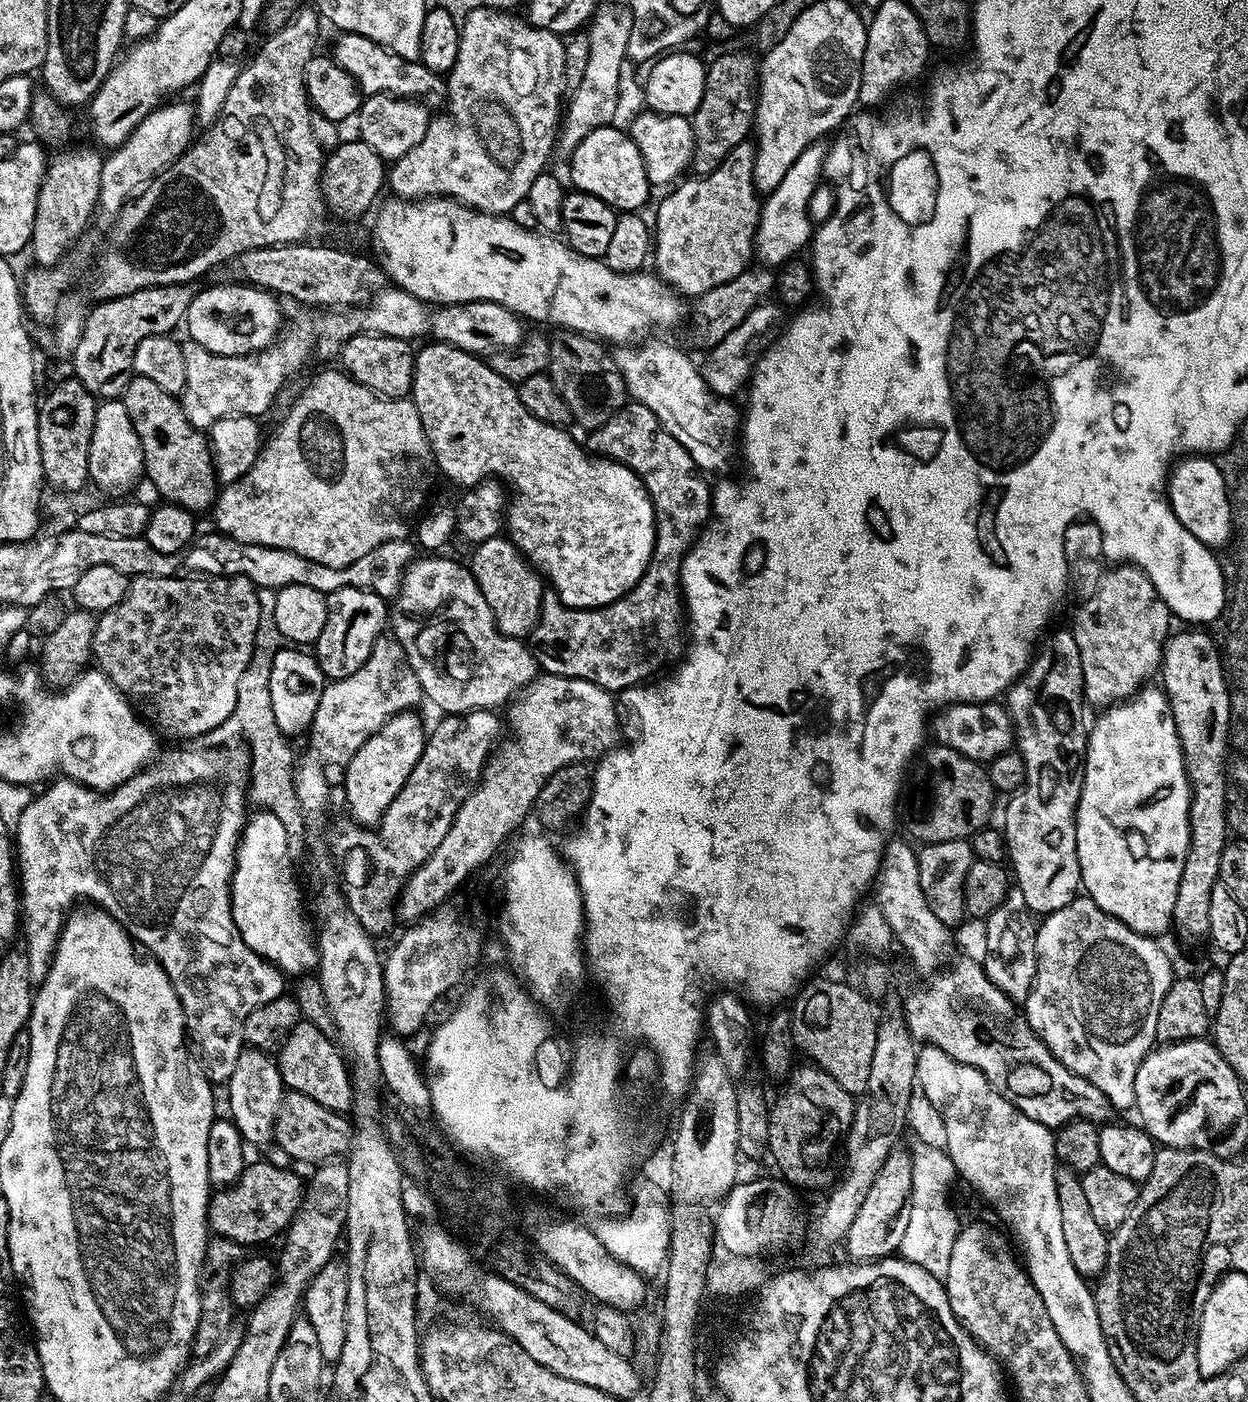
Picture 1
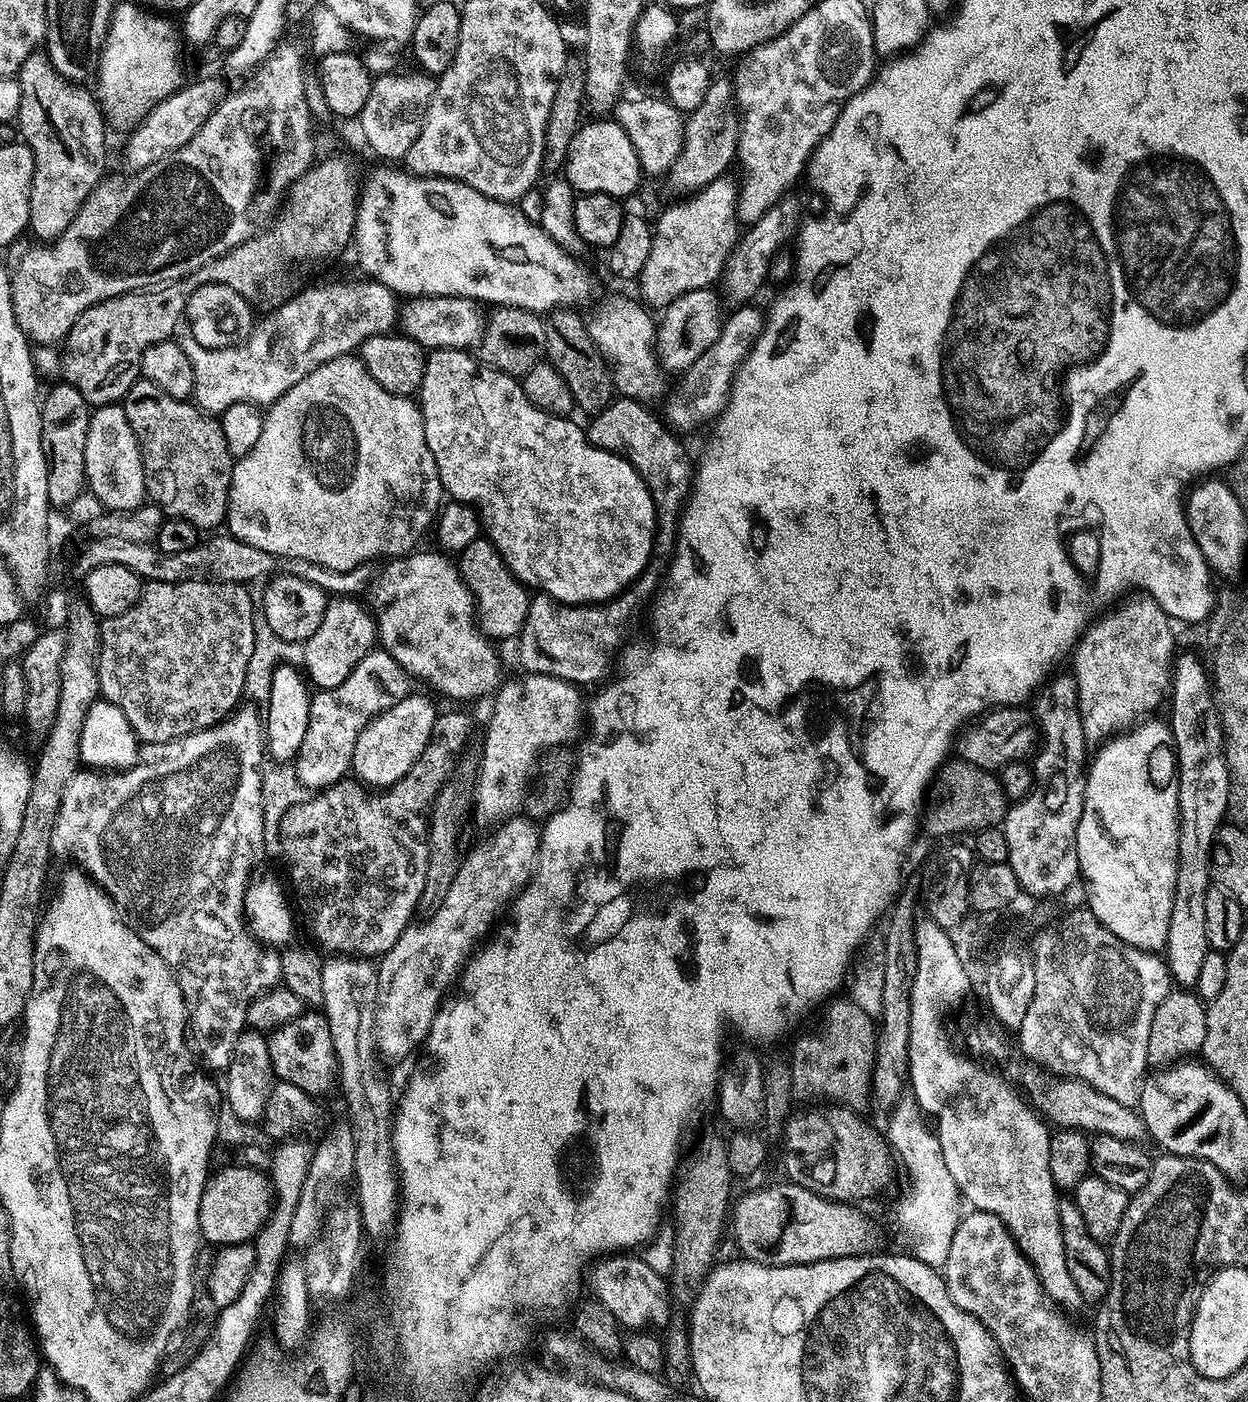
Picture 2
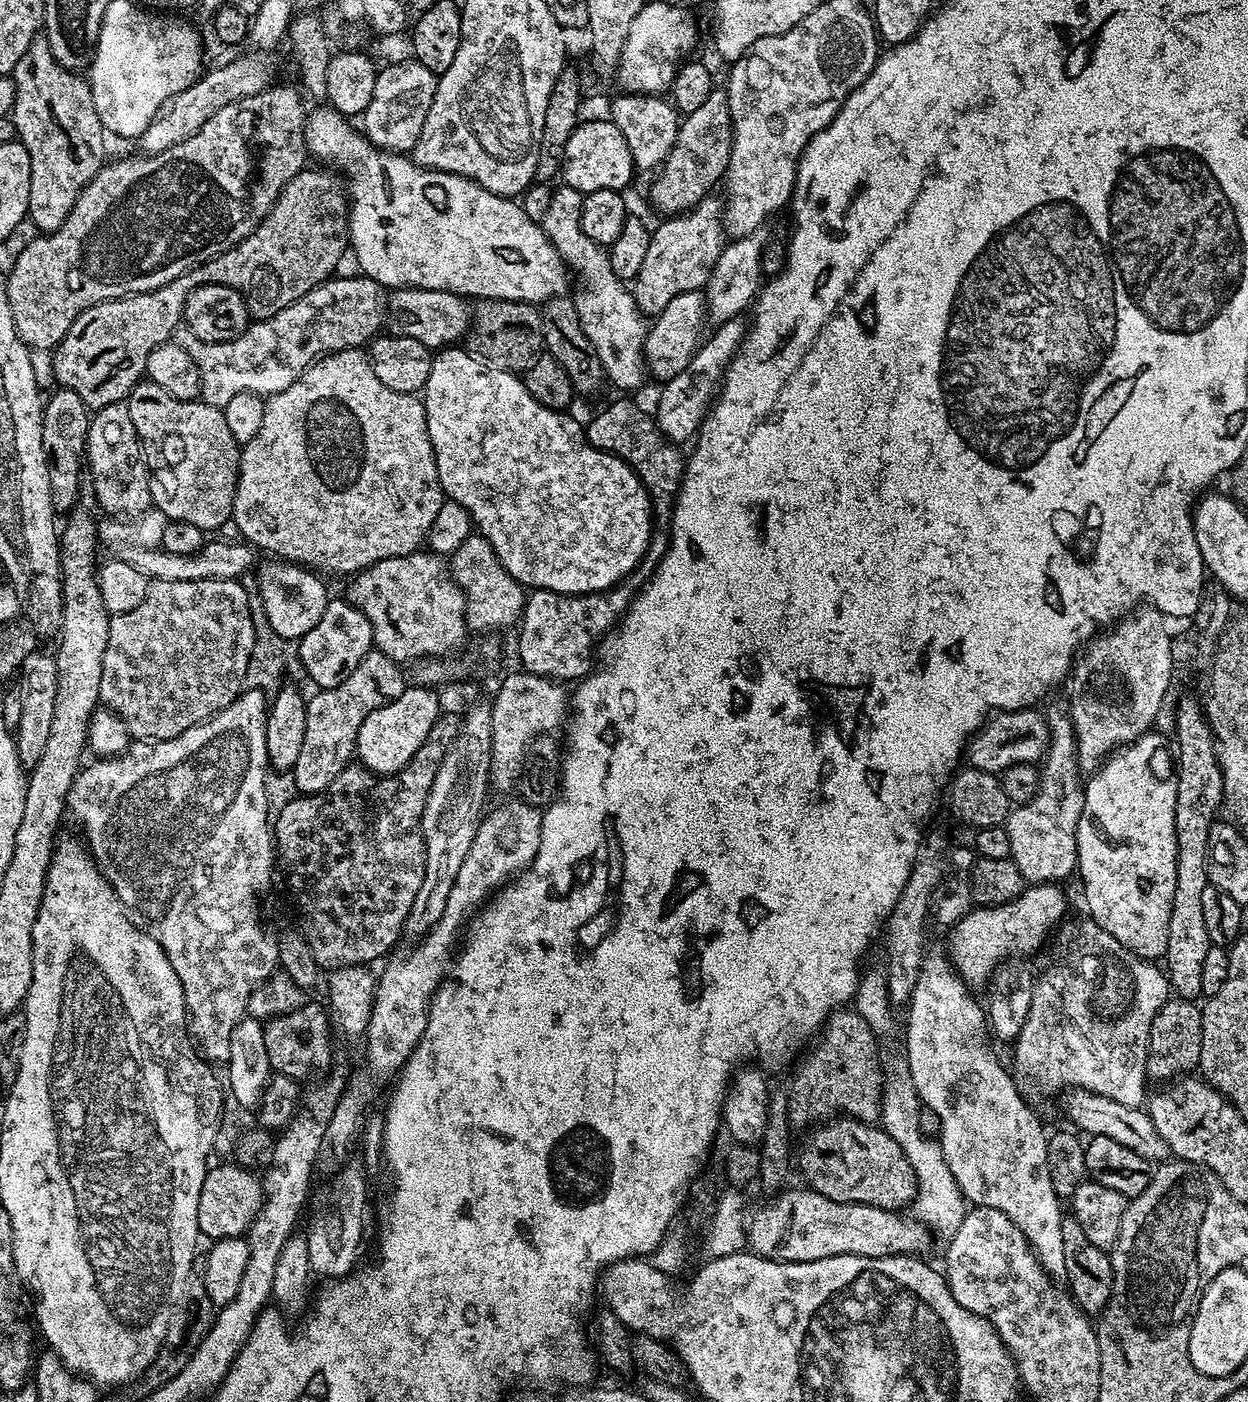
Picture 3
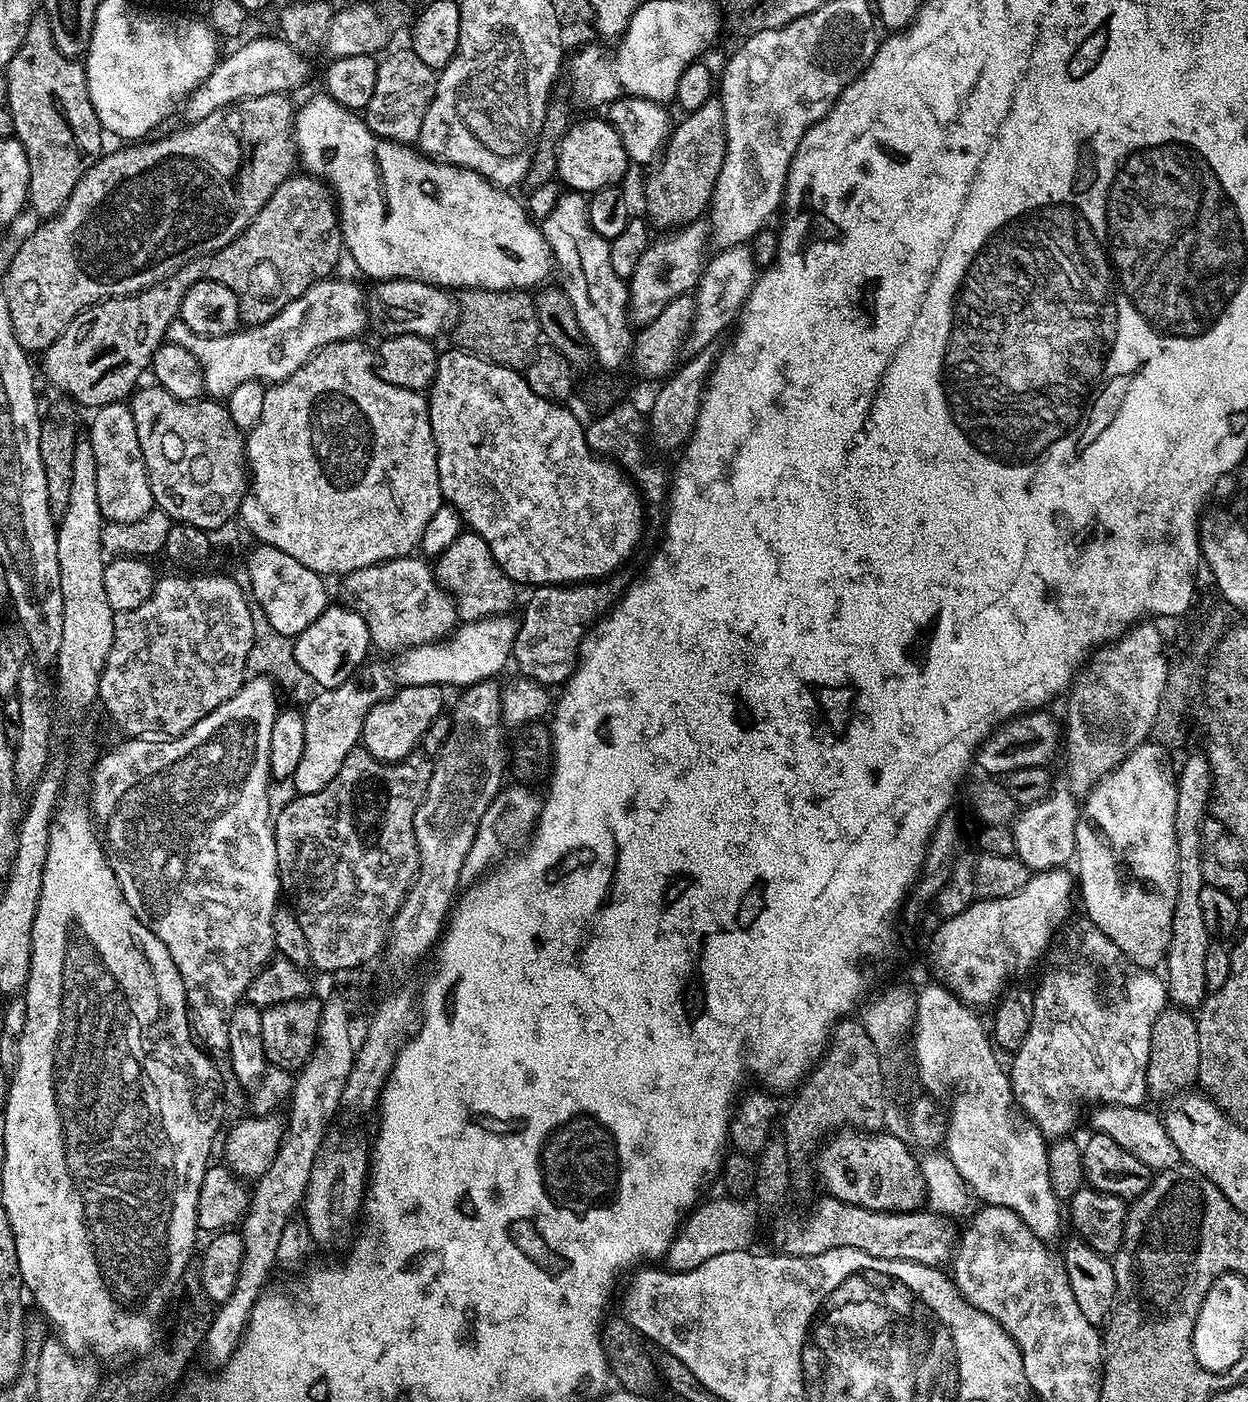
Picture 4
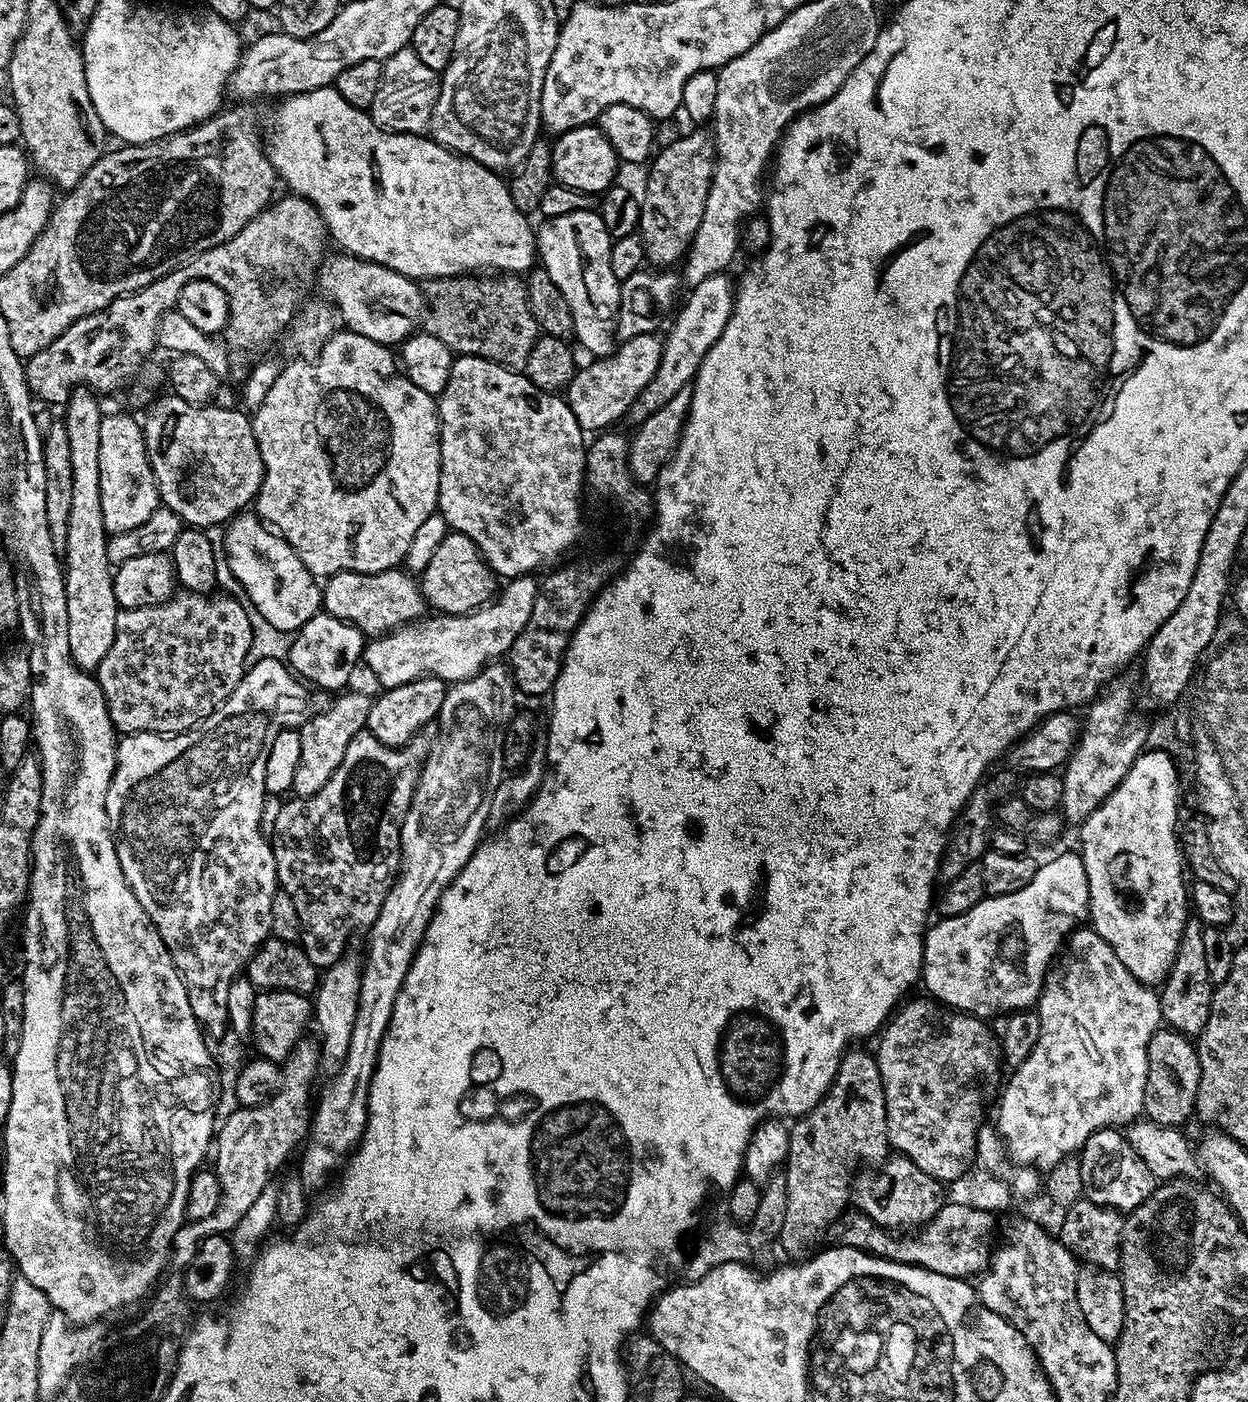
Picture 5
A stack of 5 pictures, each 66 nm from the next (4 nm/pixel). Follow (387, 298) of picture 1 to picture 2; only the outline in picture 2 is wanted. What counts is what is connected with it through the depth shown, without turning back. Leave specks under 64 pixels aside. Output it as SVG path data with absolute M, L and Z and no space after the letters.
M361 280L355 285L334 284L330 288L310 288L288 300L277 312L272 312L253 329L251 336L233 348L207 348L191 332L179 333L178 343L193 367L192 396L194 404L212 414L222 414L235 404L267 406L275 402L294 382L302 382L310 370L318 370L326 362L357 351L368 337L389 333L400 318L400 302L388 287L373 280Z

